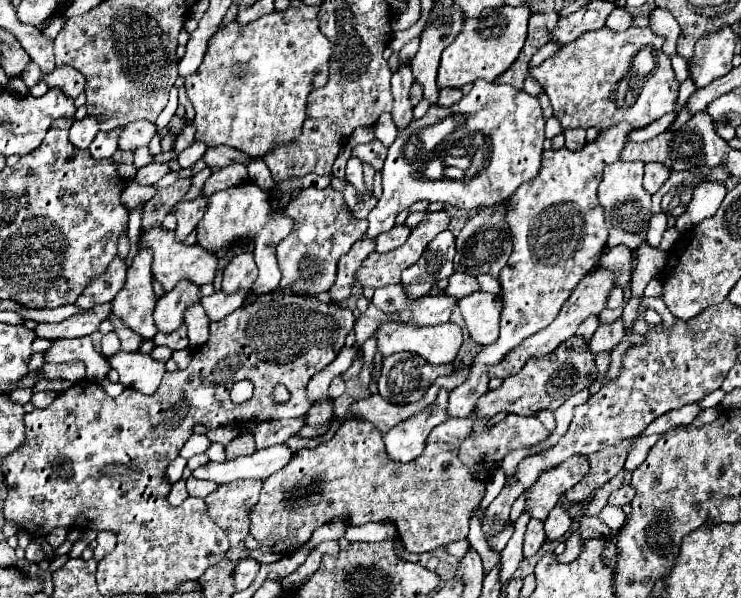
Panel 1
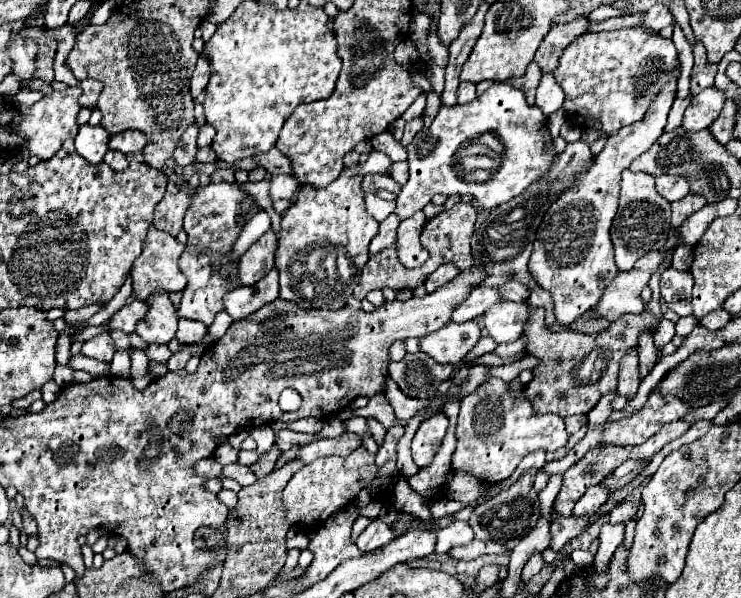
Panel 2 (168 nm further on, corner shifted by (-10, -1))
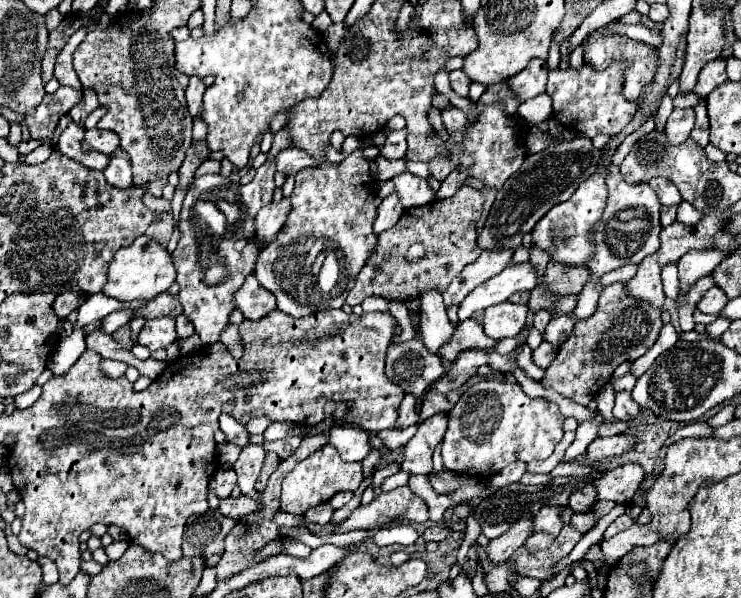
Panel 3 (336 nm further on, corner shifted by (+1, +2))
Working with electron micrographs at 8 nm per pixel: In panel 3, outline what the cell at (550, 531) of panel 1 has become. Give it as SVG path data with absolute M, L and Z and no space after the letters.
M622 464L616 470L610 470L604 476L596 478L592 486L596 488L598 500L612 500L618 504L626 504L632 500L642 478L644 472L638 464Z

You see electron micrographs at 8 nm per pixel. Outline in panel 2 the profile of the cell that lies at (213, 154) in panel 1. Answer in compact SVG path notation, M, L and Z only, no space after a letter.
M273 147L271 151L263 153L263 155L255 155L259 159L259 163L271 173L271 175L279 175L279 173L287 173L293 175L291 169L291 161L287 159L287 155L281 155L281 151L277 147Z

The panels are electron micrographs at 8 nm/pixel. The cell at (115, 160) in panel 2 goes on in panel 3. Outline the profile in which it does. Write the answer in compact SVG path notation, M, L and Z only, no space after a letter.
M110 156L108 166L104 168L104 176L112 186L128 188L132 184L132 170L130 162L124 156Z

